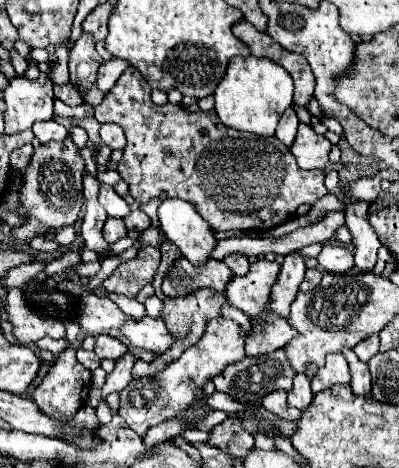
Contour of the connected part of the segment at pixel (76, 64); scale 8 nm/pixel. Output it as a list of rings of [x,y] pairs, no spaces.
[[[83,32],[69,54],[69,82],[75,84],[79,90],[87,90],[89,86],[93,86],[101,62],[103,58],[95,50],[93,36]]]

